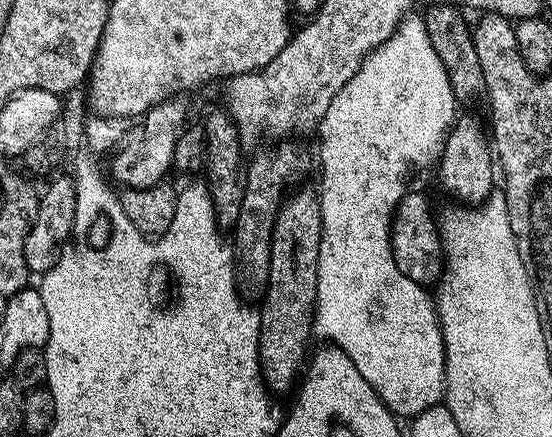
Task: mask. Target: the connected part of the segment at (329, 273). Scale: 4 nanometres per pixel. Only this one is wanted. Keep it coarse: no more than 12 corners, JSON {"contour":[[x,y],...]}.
{"contour":[[421,17],[316,127],[313,333],[394,415],[443,401],[438,308],[392,256],[456,121]]}

